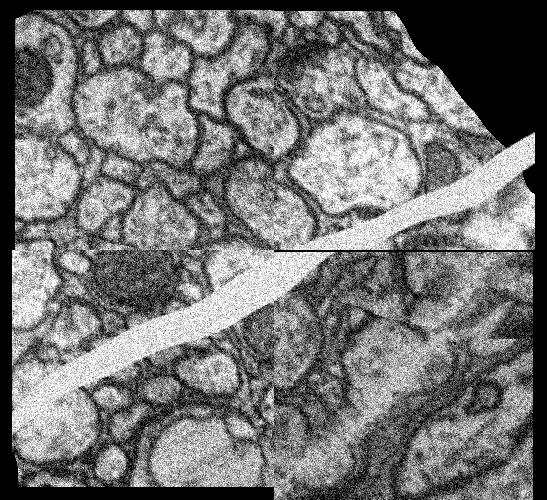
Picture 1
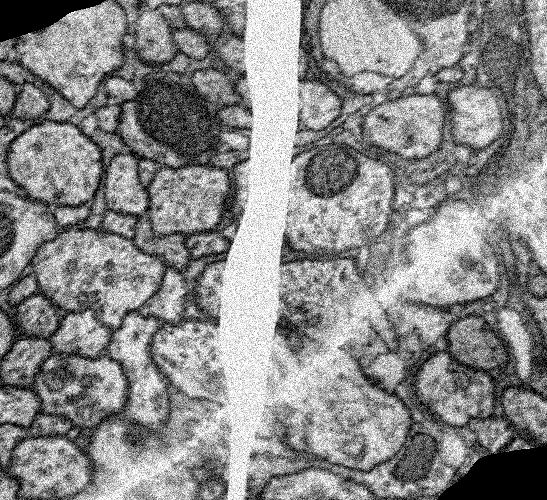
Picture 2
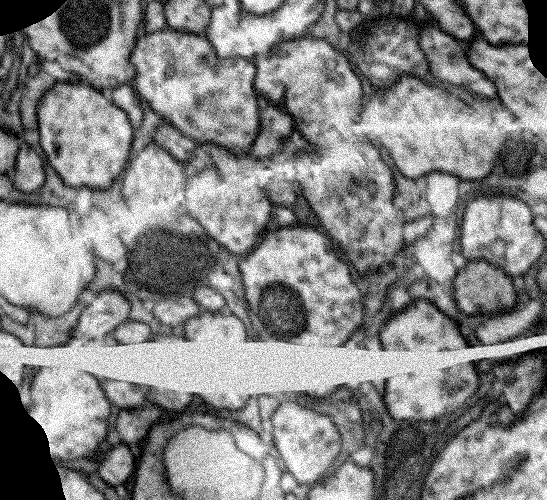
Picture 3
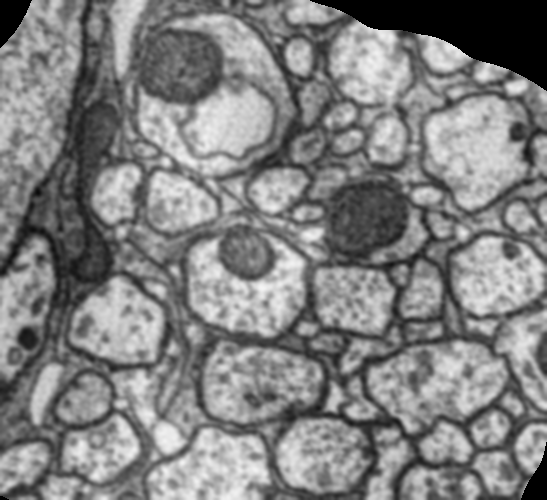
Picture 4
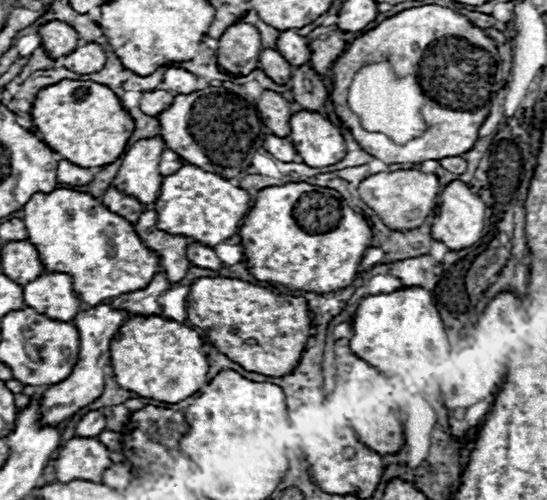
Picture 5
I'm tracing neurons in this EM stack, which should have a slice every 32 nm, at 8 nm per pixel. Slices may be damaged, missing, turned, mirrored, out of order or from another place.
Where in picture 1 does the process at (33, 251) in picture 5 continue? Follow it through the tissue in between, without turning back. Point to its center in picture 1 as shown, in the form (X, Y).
(122, 43)

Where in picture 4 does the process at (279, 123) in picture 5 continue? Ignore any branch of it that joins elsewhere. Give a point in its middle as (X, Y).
(329, 183)

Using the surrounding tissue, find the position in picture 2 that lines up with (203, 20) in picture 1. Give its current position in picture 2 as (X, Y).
(89, 388)

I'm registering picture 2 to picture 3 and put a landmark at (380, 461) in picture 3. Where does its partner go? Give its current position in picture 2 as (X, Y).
(480, 163)

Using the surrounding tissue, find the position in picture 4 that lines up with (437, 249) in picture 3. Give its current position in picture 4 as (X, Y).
(143, 398)

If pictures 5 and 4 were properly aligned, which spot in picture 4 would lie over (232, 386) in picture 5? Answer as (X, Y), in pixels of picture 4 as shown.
(245, 446)

